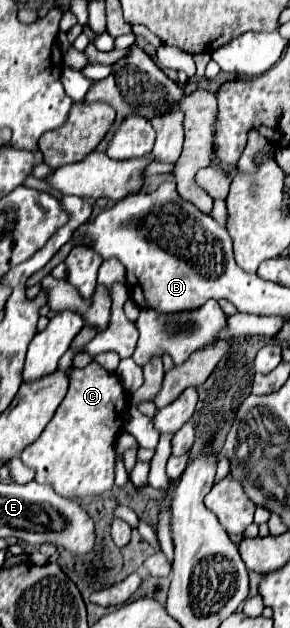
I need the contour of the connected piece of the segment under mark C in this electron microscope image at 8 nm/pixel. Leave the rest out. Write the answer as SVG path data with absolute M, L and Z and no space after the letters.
M96 362L88 364L86 368L70 368L70 388L64 396L62 404L58 406L54 418L48 422L40 438L30 444L22 454L22 462L36 470L36 482L38 484L50 484L60 496L90 496L100 492L110 492L114 484L114 444L118 438L118 432L122 428L122 416L124 416L124 390L118 382L118 378L110 372L104 372Z

